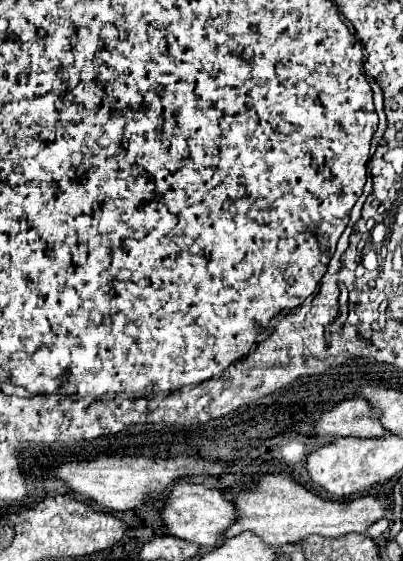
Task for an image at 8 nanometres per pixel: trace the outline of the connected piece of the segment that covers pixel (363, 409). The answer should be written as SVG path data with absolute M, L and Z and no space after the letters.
M364 397L336 403L330 411L322 413L316 423L320 437L386 437L378 411L370 407Z

